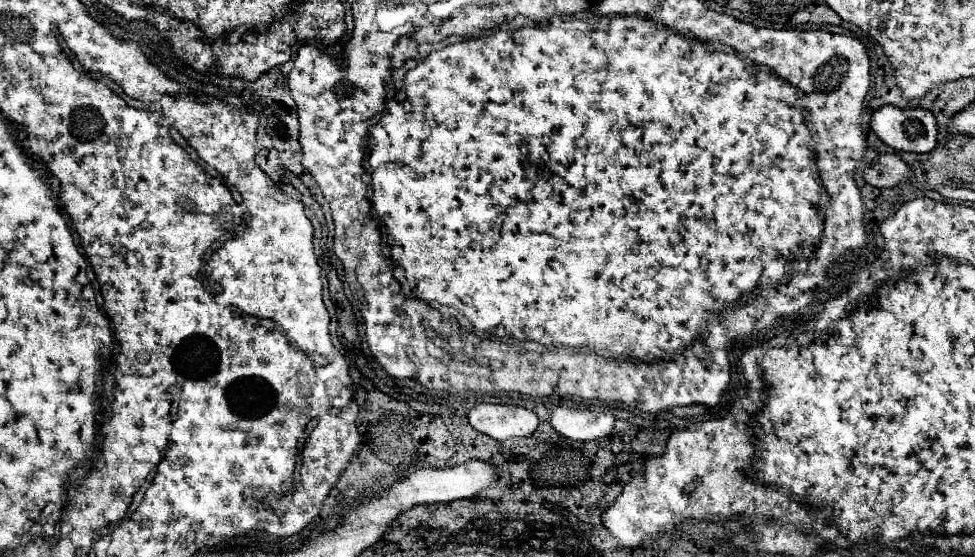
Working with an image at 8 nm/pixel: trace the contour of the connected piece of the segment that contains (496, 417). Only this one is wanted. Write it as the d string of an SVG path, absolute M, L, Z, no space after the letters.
M478 403L468 411L468 419L476 431L496 441L528 437L538 427L538 417L532 411L516 405Z

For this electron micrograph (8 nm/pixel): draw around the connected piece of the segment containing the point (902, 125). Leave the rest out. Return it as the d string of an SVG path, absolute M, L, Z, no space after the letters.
M880 107L870 121L872 131L892 149L910 153L930 153L936 147L938 125L926 109Z

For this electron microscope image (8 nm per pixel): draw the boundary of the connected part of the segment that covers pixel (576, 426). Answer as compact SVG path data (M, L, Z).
M554 407L550 413L550 425L564 437L574 441L592 441L610 435L616 417L604 411L588 411L588 409L568 409Z

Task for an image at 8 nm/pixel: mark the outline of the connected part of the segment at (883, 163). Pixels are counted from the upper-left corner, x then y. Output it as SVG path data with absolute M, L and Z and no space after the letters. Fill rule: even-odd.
M898 153L878 155L878 159L864 173L864 181L872 187L894 187L906 177L908 165L898 157Z

